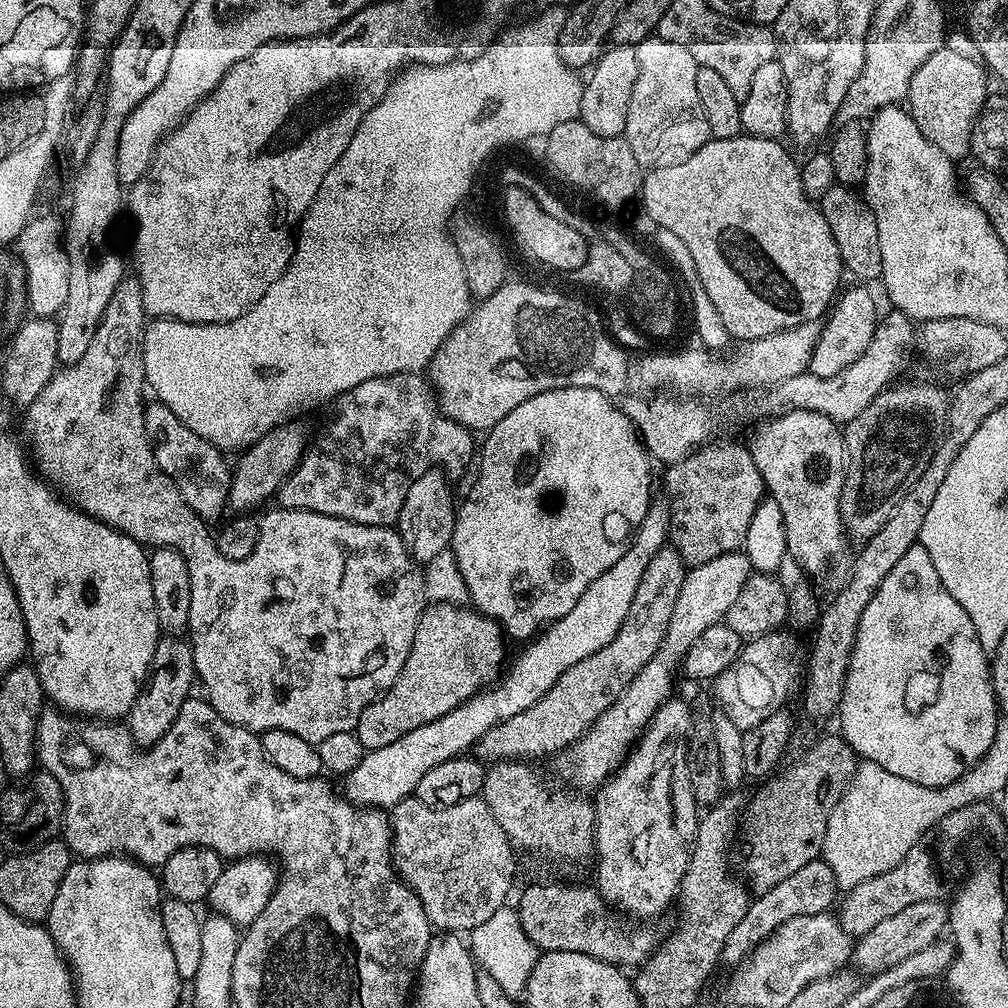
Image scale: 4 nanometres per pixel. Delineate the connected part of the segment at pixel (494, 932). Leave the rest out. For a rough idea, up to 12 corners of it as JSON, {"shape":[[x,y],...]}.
{"shape":[[515,907],[472,929],[479,971],[523,997],[538,949]]}

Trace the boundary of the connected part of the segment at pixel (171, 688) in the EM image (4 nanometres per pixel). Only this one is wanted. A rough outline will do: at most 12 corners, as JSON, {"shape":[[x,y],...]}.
{"shape":[[162,638],[126,727],[137,746],[174,726],[197,679],[187,639]]}

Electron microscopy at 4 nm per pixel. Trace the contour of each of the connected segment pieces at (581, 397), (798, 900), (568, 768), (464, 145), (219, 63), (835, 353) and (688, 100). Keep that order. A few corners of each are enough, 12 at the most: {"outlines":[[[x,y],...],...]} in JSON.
{"outlines":[[[596,388],[514,406],[450,549],[527,642],[646,518],[653,461]],[[823,858],[759,893],[720,955],[739,964],[782,922],[829,911],[834,870]],[[745,552],[689,567],[666,638],[559,753],[599,789],[673,695],[672,671],[753,574]],[[567,7],[395,77],[285,272],[156,318],[159,403],[243,450],[427,369],[474,297],[445,205],[579,117]],[[180,30],[166,78],[120,132],[121,181],[147,173],[161,140],[235,66]],[[845,287],[823,321],[808,371],[830,378],[862,355],[876,300]],[[650,35],[624,139],[641,169],[710,139],[698,65]]]}

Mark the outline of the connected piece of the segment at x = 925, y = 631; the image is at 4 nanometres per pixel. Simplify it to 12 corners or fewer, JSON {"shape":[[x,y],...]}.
{"shape":[[920,543],[858,622],[857,757],[927,788],[998,723],[989,653]]}

